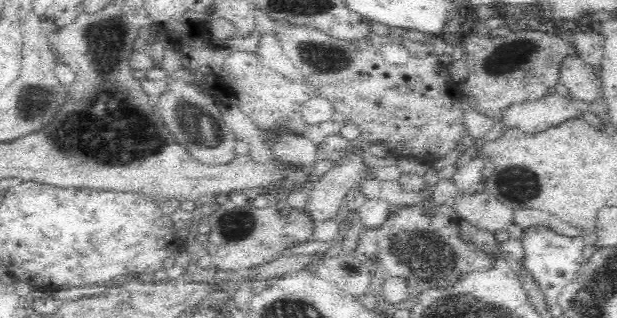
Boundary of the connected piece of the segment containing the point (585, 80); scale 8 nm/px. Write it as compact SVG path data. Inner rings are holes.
M581 57L564 58L558 82L565 85L571 98L589 103L601 96L598 70L592 68Z

